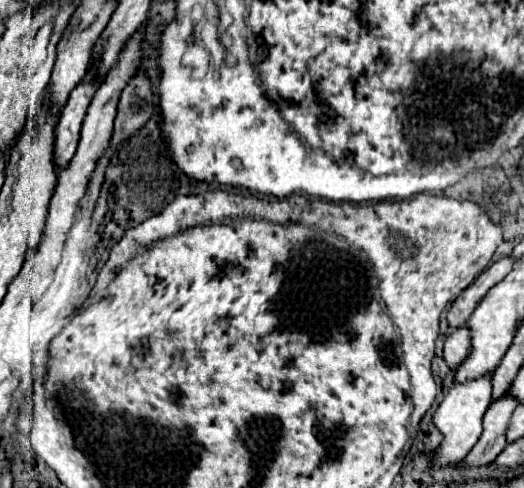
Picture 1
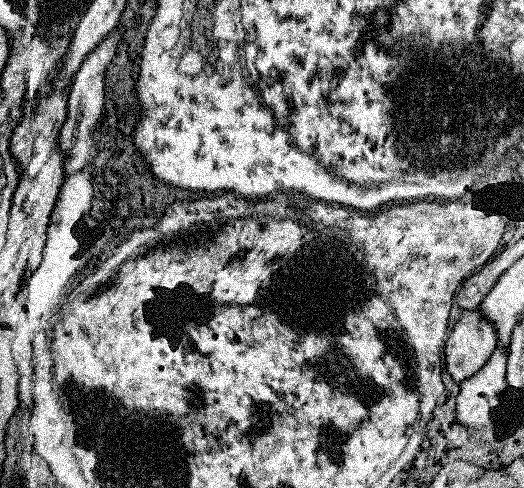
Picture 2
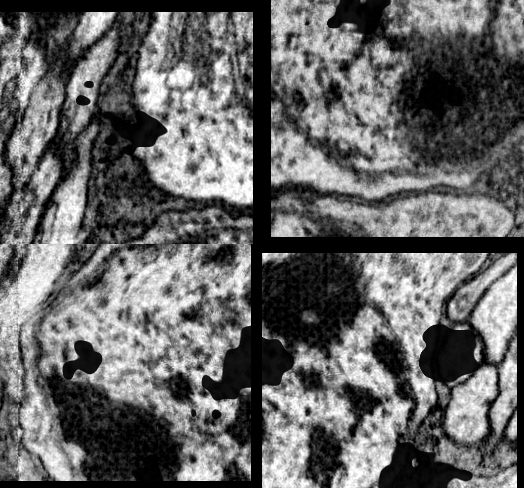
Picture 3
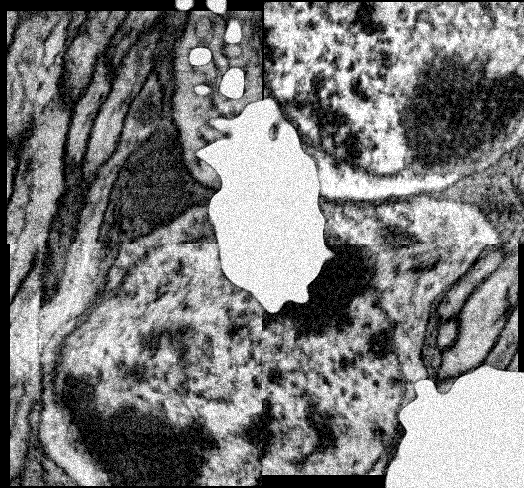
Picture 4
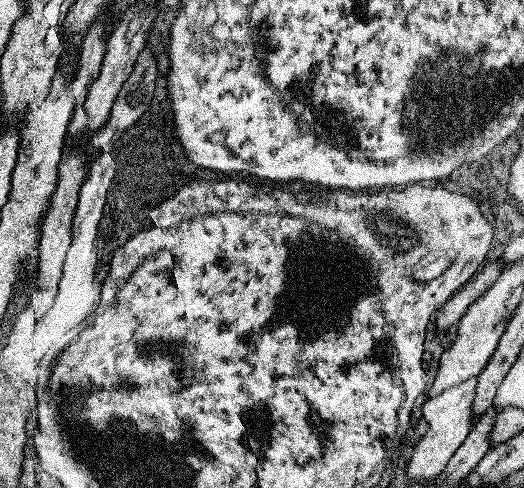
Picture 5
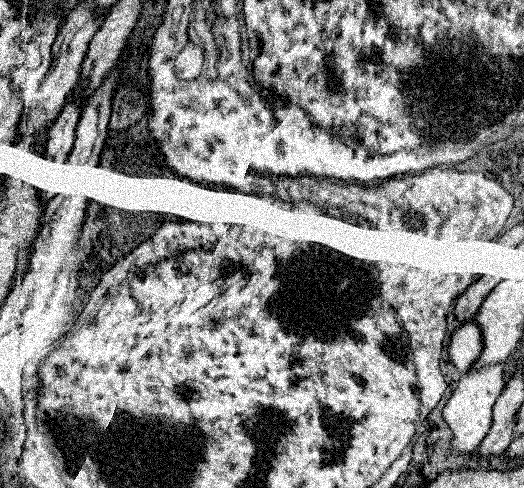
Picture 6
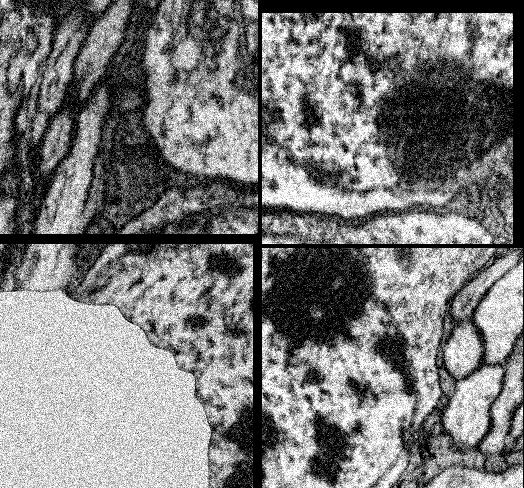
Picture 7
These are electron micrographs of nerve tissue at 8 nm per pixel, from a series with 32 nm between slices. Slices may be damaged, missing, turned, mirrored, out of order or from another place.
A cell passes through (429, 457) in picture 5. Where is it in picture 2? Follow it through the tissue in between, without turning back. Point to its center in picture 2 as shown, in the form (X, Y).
(478, 407)

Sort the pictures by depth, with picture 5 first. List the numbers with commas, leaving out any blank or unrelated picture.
5, 4, 1, 6, 7, 3, 2

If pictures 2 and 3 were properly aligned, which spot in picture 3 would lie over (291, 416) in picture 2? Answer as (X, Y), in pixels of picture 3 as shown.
(283, 424)

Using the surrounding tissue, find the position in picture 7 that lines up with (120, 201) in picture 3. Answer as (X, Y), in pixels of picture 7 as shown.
(126, 179)

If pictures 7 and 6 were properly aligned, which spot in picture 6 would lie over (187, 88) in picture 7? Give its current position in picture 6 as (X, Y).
(187, 97)

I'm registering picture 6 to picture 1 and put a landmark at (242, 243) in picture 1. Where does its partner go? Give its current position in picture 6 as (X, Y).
(246, 245)

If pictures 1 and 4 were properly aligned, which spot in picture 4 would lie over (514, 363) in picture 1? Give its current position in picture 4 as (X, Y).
(508, 350)

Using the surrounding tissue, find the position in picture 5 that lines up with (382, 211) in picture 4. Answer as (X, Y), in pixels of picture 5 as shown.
(377, 201)

